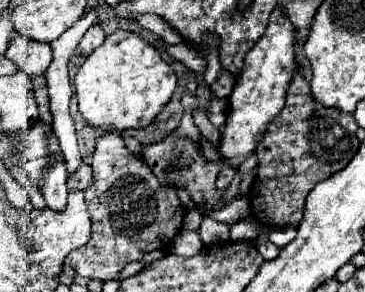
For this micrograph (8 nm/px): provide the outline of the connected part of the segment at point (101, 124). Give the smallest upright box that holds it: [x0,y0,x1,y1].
[75,30,177,130]

